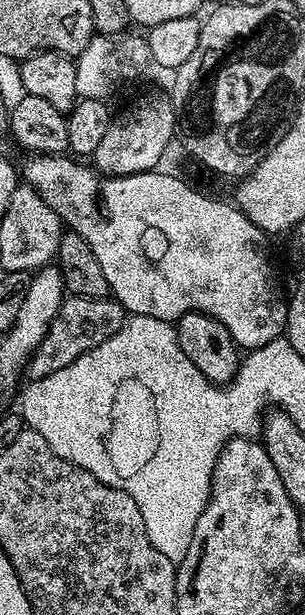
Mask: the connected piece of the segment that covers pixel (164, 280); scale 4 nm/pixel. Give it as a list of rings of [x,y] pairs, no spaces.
[[[33,155],[26,159],[29,160],[24,163],[23,167],[21,165],[19,169],[22,180],[28,186],[35,188],[40,196],[51,206],[51,209],[55,209],[55,213],[60,217],[62,224],[66,228],[79,233],[79,237],[83,237],[83,241],[87,241],[87,245],[91,245],[91,253],[95,253],[95,257],[99,261],[99,269],[103,269],[103,277],[107,277],[107,285],[112,298],[121,303],[130,316],[146,315],[156,319],[176,321],[184,317],[188,311],[201,311],[204,315],[215,317],[215,321],[219,321],[225,326],[231,333],[233,342],[241,349],[262,347],[273,339],[282,338],[285,330],[287,307],[283,302],[282,296],[280,299],[273,292],[273,267],[269,264],[268,253],[265,252],[266,232],[262,231],[260,227],[256,227],[232,202],[224,203],[221,199],[212,199],[211,196],[204,195],[201,191],[196,191],[191,184],[184,183],[183,180],[176,179],[173,175],[164,175],[164,170],[161,169],[144,171],[134,175],[114,175],[102,178],[96,170],[90,169],[88,166],[85,168],[81,164],[84,162],[78,161],[73,157],[66,157],[65,155]]]

